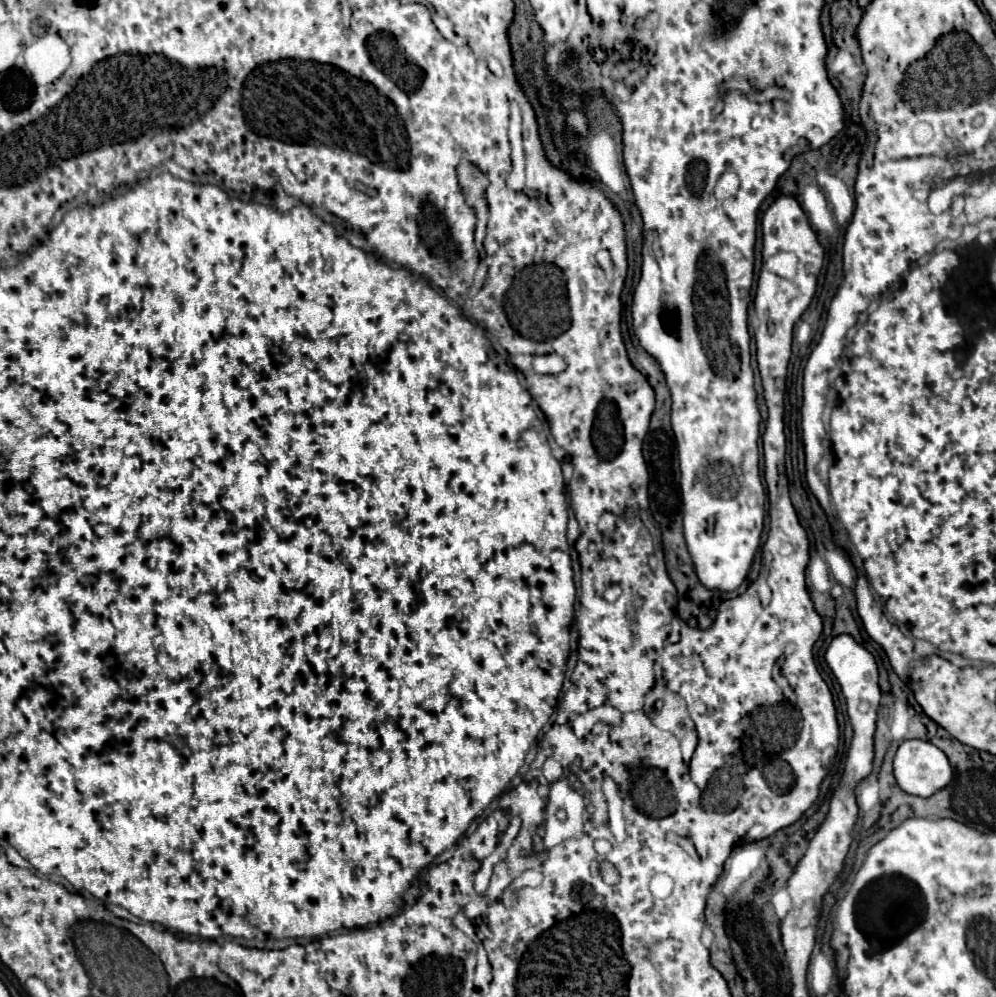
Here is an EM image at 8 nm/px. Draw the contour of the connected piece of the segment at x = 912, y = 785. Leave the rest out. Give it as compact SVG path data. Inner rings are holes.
M902 741L894 755L894 777L902 791L918 797L930 797L952 779L948 757L930 741Z

